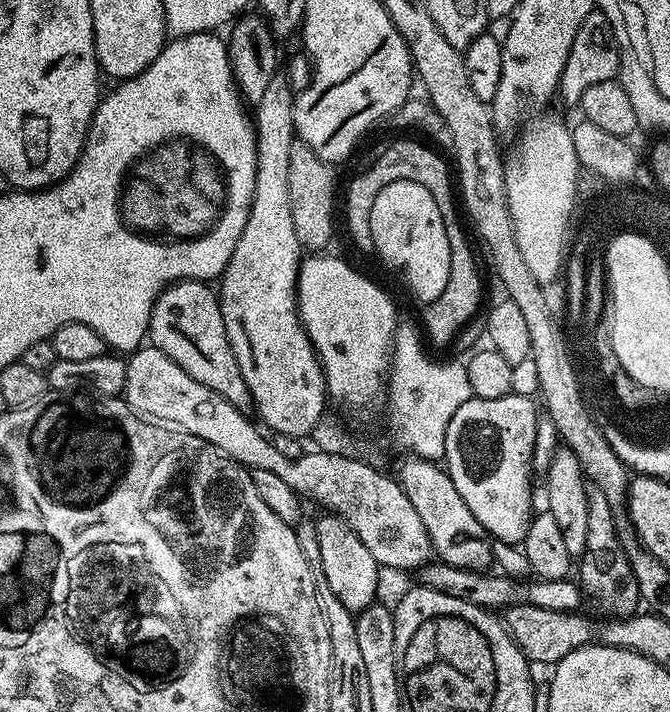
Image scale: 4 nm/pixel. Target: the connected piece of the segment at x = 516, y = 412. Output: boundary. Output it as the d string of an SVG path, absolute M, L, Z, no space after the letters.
M503 396L489 400L475 398L462 402L458 410L454 410L454 418L450 418L450 426L446 426L446 442L444 443L443 467L448 477L454 482L454 490L462 494L462 502L470 506L470 514L478 518L485 533L489 537L504 543L519 545L528 532L532 522L532 492L528 489L528 476L532 467L532 451L534 450L534 434L538 411L527 396Z

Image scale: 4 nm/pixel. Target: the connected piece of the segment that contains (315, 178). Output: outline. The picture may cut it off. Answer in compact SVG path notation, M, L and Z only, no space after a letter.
M293 139L290 146L290 210L294 218L294 234L298 234L298 242L304 250L324 250L332 240L332 207L336 204L336 171L333 165L327 164L304 141Z

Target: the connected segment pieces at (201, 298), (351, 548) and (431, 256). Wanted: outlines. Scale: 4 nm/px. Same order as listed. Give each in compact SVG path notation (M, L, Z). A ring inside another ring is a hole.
M181 280L161 292L148 320L151 347L162 350L162 354L166 354L178 366L182 366L182 370L186 370L186 374L190 374L194 382L202 382L202 386L214 390L214 394L222 394L222 398L226 398L226 402L230 402L234 407L241 410L251 409L252 395L246 386L246 378L242 378L242 370L238 370L238 358L226 338L226 326L222 322L222 310L217 293L213 289L211 292L208 288L211 287L199 280Z
M335 514L320 515L324 516L320 516L316 520L316 548L320 551L319 571L329 579L330 588L334 590L338 601L342 602L342 605L346 606L351 613L359 614L377 599L376 587L380 584L381 565L377 564L374 554L370 554L370 550L366 550L362 538L358 538L358 534L354 534L354 530L343 518Z
M395 180L390 182L374 198L374 206L370 210L370 234L372 248L380 255L384 264L389 264L394 271L400 272L408 288L420 299L421 305L434 302L438 294L442 294L446 286L446 278L450 278L450 238L446 238L446 226L442 222L442 210L438 210L438 202L434 202L434 194L426 190L426 186L418 186L418 182Z

